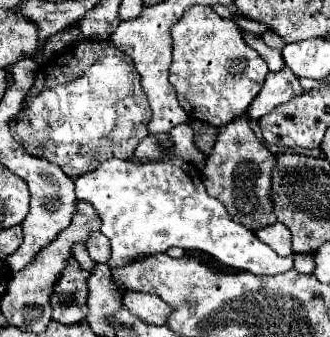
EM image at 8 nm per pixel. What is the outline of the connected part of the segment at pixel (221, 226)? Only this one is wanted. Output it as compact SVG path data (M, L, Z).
M111 159L101 163L95 171L89 171L75 179L75 193L77 199L87 199L101 217L105 217L105 225L101 225L101 231L111 241L111 267L121 267L129 263L131 259L143 257L143 255L155 255L165 253L169 247L181 247L185 251L205 251L219 259L225 267L233 267L237 271L249 271L255 275L277 275L285 273L293 267L293 255L281 257L277 255L269 245L259 241L259 237L249 231L243 225L237 225L227 209L221 205L221 201L215 201L205 191L205 185L201 181L201 171L187 165L179 159L167 159L167 161L145 161L145 163L133 163L123 159Z

